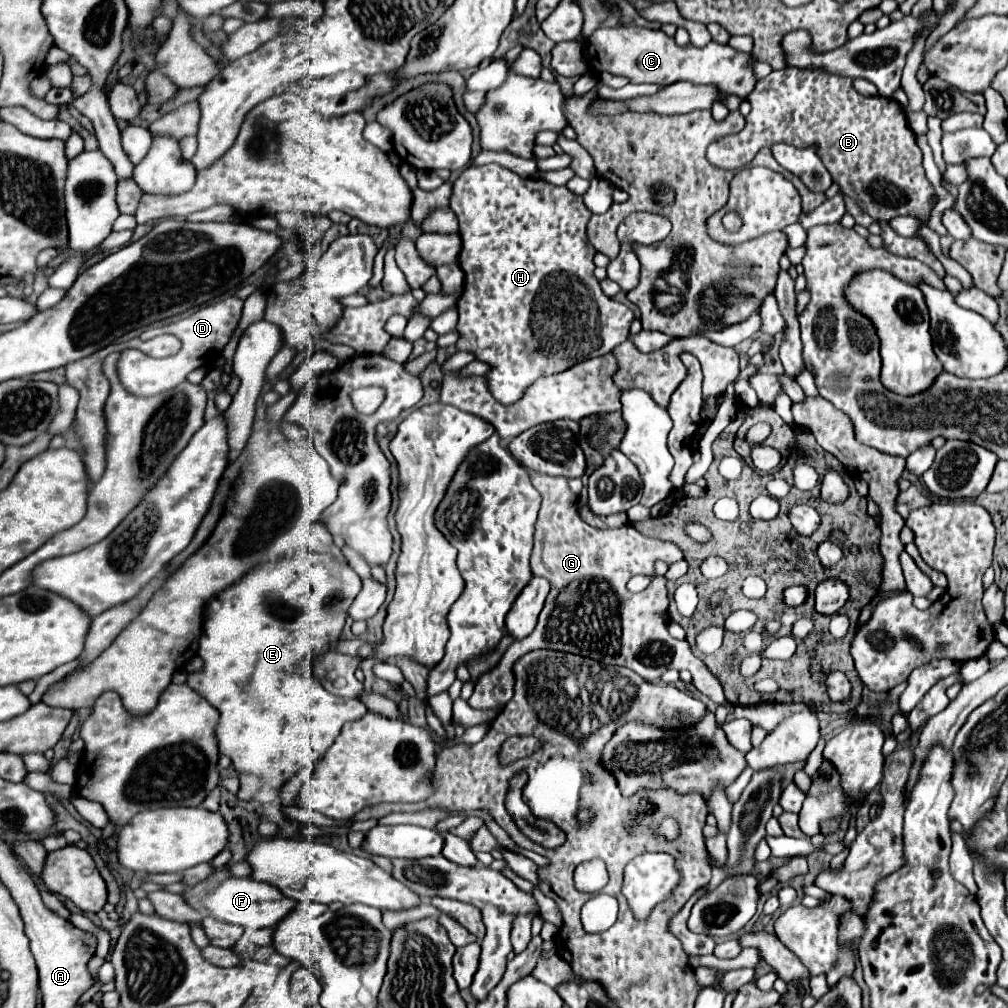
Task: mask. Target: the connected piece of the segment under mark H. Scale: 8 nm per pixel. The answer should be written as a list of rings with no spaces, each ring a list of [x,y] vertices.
[[[485,164],[485,166],[475,166],[475,168],[467,168],[453,184],[453,194],[450,198],[450,208],[456,214],[461,228],[461,236],[463,236],[463,248],[459,252],[459,268],[465,274],[465,286],[463,286],[463,294],[457,302],[457,312],[459,312],[459,324],[457,330],[461,334],[461,338],[457,340],[455,348],[457,350],[465,350],[475,354],[477,360],[485,362],[491,366],[491,370],[485,374],[487,380],[487,388],[489,392],[501,402],[501,404],[513,404],[519,398],[523,398],[525,390],[539,378],[539,376],[551,376],[557,372],[563,372],[583,360],[595,358],[595,356],[603,356],[609,354],[615,346],[619,346],[621,342],[627,340],[629,336],[629,328],[631,322],[635,320],[633,310],[627,310],[625,304],[609,298],[603,294],[603,290],[599,288],[597,278],[593,276],[593,256],[595,256],[595,248],[587,242],[587,222],[591,218],[591,212],[587,210],[587,206],[583,204],[581,196],[571,194],[565,186],[553,186],[547,184],[543,180],[535,180],[535,178],[521,178],[519,174],[499,166],[499,164]]]

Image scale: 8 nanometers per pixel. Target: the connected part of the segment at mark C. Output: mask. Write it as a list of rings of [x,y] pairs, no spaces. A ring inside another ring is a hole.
[[[639,26],[599,28],[587,38],[585,52],[589,60],[589,70],[595,74],[611,72],[627,76],[633,84],[653,82],[663,86],[677,80],[687,80],[691,84],[713,84],[719,90],[719,100],[725,100],[731,94],[747,98],[757,82],[751,68],[751,62],[755,60],[753,54],[737,52],[729,44],[717,42],[709,42],[705,48],[695,48],[693,44],[679,48],[675,40],[665,36],[661,30],[647,30]]]

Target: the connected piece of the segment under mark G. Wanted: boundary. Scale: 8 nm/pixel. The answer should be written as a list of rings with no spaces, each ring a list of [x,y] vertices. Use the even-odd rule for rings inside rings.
[[[537,474],[533,478],[533,486],[541,492],[543,504],[535,524],[531,572],[547,578],[551,582],[551,592],[539,614],[535,630],[527,638],[515,640],[505,650],[499,664],[479,676],[469,704],[477,710],[503,708],[511,700],[515,684],[511,666],[517,658],[535,648],[553,648],[587,656],[603,664],[625,666],[647,682],[659,680],[669,668],[689,670],[695,678],[697,690],[715,704],[723,704],[723,686],[717,676],[709,672],[703,660],[693,656],[687,642],[675,640],[669,634],[667,622],[663,620],[663,614],[667,614],[669,608],[667,580],[665,576],[655,576],[653,564],[659,558],[665,562],[681,560],[683,552],[673,542],[647,538],[635,530],[635,522],[650,518],[650,509],[635,505],[627,512],[628,522],[621,528],[597,530],[581,520],[577,496],[569,490],[567,478]],[[637,574],[655,576],[655,580],[651,580],[643,592],[633,594],[627,590],[627,582]]]

